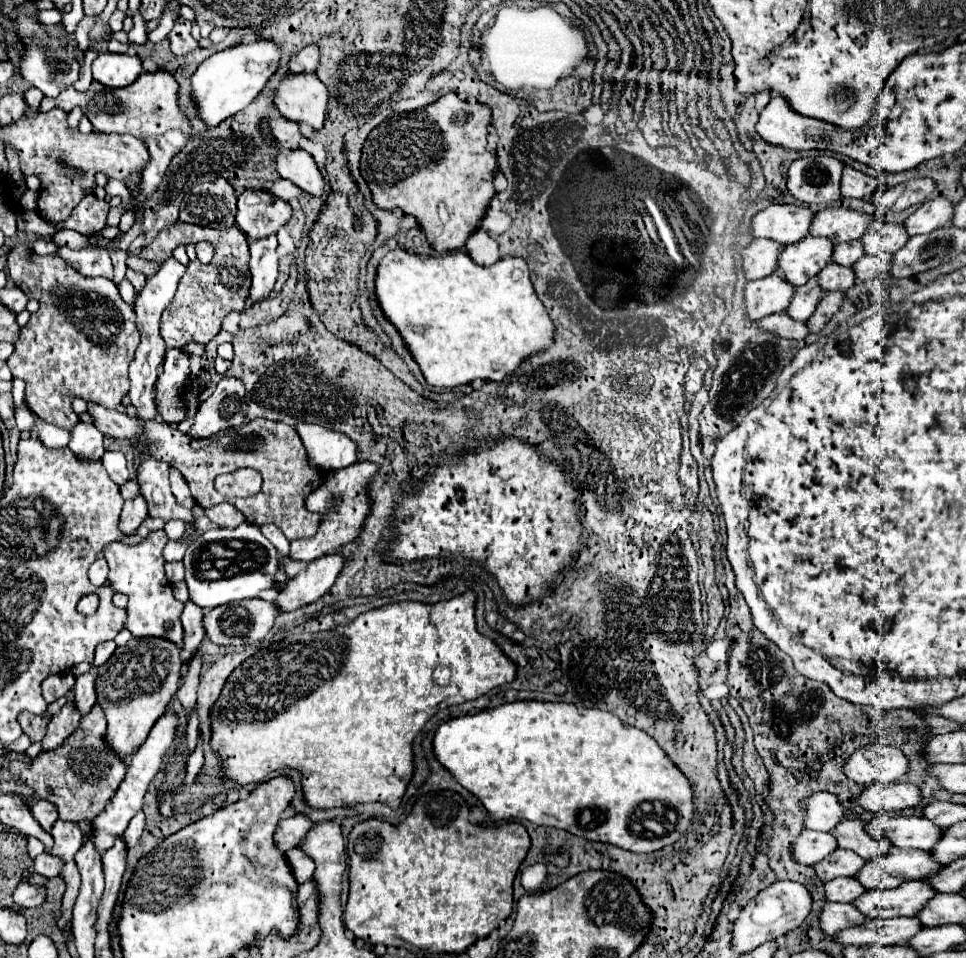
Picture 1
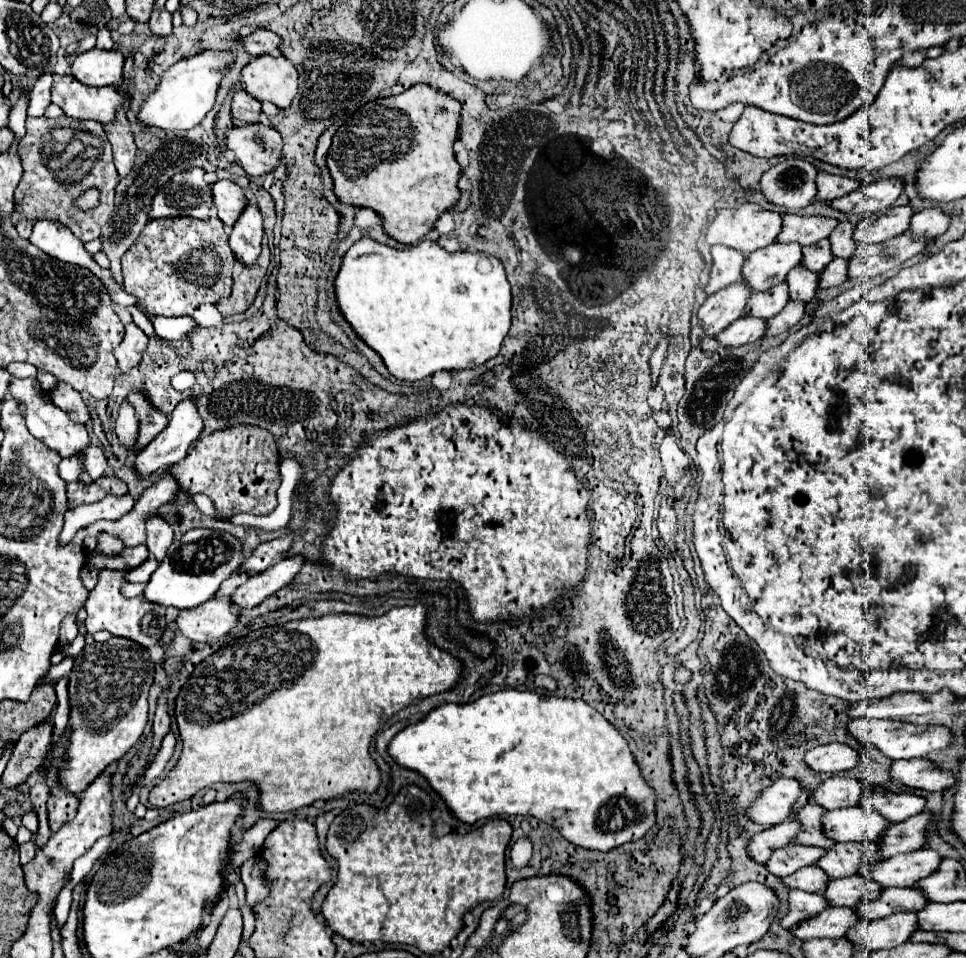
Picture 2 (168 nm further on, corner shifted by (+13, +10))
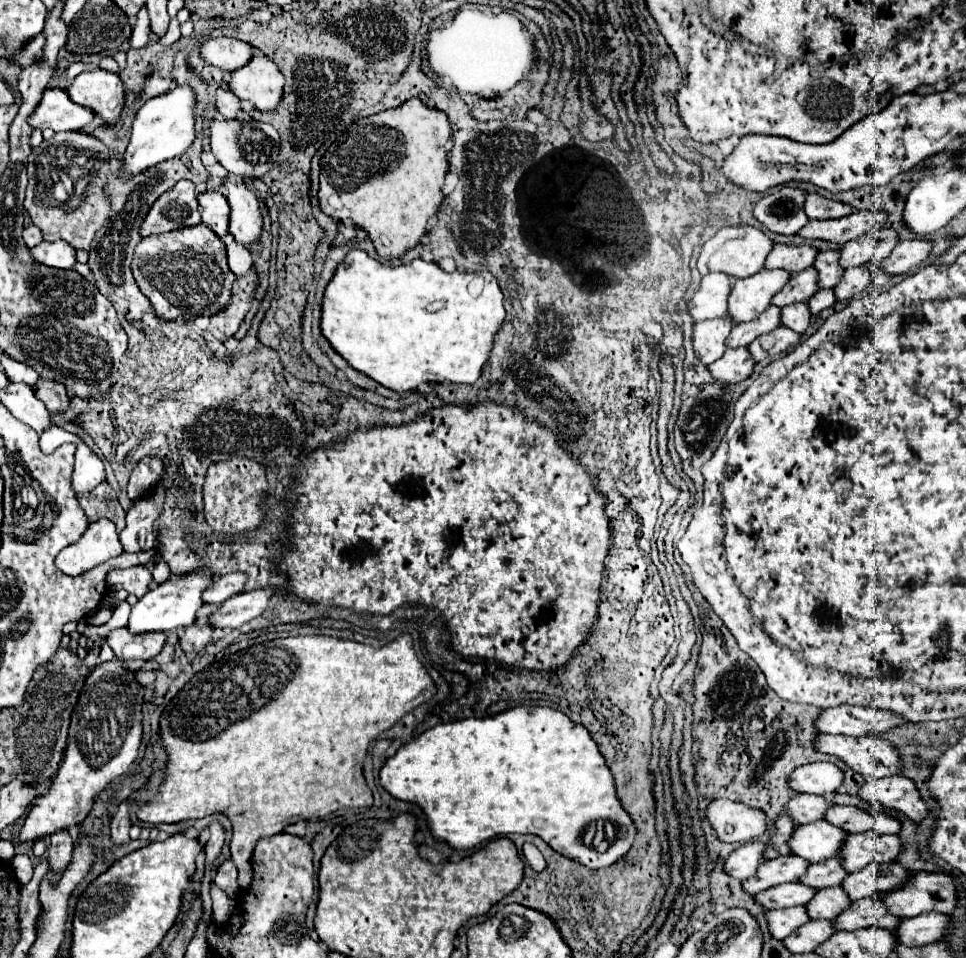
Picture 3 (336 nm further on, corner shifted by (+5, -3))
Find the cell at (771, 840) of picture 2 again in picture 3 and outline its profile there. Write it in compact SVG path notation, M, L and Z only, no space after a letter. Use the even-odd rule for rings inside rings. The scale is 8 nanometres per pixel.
M751 841L751 843L737 847L727 857L725 873L729 873L735 879L741 879L741 881L753 877L757 873L757 869L765 863L765 849L767 849L767 843L763 843L763 841Z

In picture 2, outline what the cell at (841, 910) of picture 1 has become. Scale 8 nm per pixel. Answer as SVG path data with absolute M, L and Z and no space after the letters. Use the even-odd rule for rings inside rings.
M791 890L789 892L789 912L779 920L779 924L781 924L781 928L791 928L807 918L817 916L825 908L827 908L827 902L821 894Z

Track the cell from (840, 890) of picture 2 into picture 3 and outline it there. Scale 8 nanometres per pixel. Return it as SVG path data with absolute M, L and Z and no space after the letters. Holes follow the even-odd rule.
M829 887L829 889L819 889L817 897L809 901L807 913L811 919L837 919L845 909L851 907L851 899L845 893L843 887Z

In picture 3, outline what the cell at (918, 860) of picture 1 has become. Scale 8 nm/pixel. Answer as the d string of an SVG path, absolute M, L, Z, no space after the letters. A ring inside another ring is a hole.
M833 857L821 863L813 863L807 869L805 877L801 877L801 883L813 885L815 889L825 889L825 887L841 885L845 877L847 877L847 871L843 867L843 861L839 857Z

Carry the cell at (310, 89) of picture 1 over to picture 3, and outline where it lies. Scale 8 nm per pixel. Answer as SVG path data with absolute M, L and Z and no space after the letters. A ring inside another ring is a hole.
M257 53L249 65L233 73L229 87L239 99L255 103L259 111L275 111L283 99L285 75L271 59Z

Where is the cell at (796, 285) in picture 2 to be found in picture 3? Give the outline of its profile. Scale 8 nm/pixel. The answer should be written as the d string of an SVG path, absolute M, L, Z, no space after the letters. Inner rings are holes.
M807 301L785 305L781 309L781 321L785 327L791 327L797 333L805 333L805 329L809 327L809 321L811 321L811 311L809 311Z

